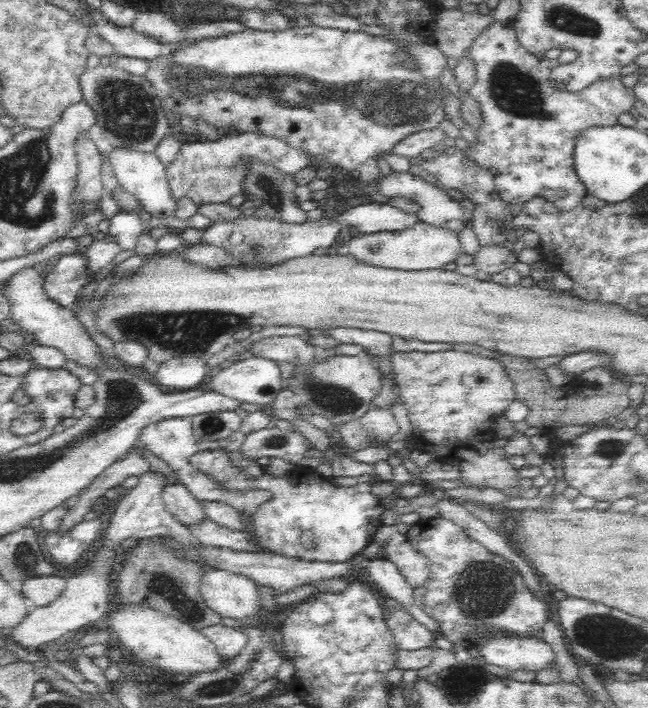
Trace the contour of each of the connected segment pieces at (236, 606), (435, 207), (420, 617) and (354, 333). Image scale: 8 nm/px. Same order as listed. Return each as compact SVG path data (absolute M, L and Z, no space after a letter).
M218 569L203 572L199 594L220 617L242 621L259 614L259 586L244 575Z
M392 172L387 176L380 176L379 178L380 180L377 179L375 181L375 191L378 191L380 195L384 198L388 198L388 200L404 197L414 201L421 208L417 217L420 221L425 222L426 224L458 233L462 230L464 224L466 224L467 221L470 221L471 212L463 210L460 203L451 200L448 197L446 189L441 188L437 184L429 184L422 178L410 174L410 172Z
M388 559L372 560L368 566L368 574L376 588L384 592L387 598L400 602L402 607L431 633L434 641L444 637L440 624L417 606L413 598L413 589L393 562Z
M318 328L318 330L340 343L358 344L364 350L373 350L378 355L388 354L388 349L392 347L392 336L383 332L360 328Z

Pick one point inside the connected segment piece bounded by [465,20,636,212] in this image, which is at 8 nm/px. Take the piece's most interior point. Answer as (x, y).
(526, 140)

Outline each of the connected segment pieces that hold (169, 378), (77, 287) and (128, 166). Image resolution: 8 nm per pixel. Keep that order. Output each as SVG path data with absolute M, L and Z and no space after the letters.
M197 356L172 357L154 372L154 382L164 391L188 391L203 386L207 376L207 361Z
M84 255L64 256L45 278L44 290L60 306L71 307L90 279Z
M117 147L108 152L105 158L108 162L118 183L124 187L125 191L133 194L140 202L142 210L150 212L152 216L170 216L176 208L177 202L170 195L170 190L166 179L167 166L160 162L154 152L142 152L133 147Z

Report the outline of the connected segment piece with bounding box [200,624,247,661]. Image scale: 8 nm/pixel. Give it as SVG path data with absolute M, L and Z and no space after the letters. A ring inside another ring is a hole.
M222 624L208 626L201 634L212 642L213 646L224 661L235 658L245 648L247 637L235 628L227 628Z

